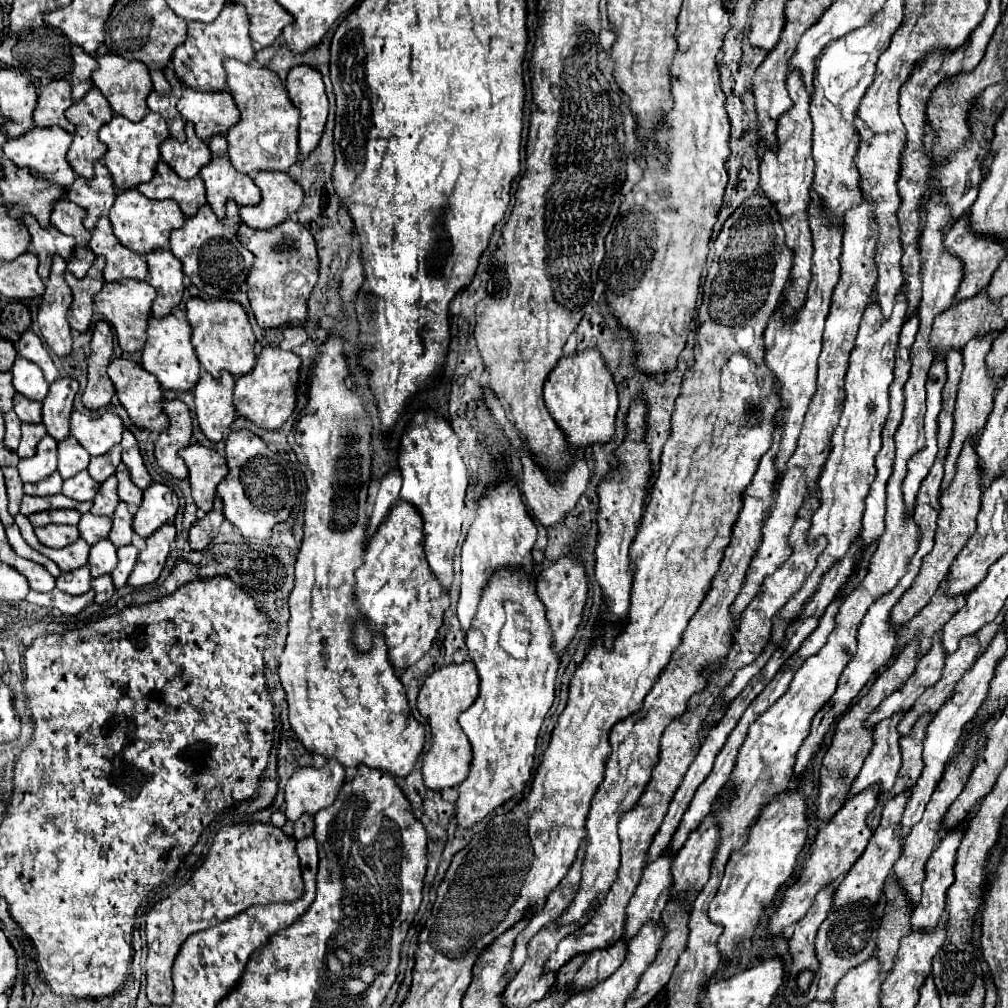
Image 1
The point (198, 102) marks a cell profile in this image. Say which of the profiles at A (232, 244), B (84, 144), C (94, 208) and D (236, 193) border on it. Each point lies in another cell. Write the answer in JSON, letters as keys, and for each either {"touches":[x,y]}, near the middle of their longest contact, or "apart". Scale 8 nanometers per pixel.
{"A":"apart","B":"apart","C":"apart","D":{"touches":[215,134]}}

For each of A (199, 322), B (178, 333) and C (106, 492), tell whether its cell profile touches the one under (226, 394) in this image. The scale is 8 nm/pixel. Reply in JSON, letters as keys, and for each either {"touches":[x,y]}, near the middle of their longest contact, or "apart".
{"A":{"touches":[219,374]},"B":{"touches":[198,379]},"C":"apart"}

